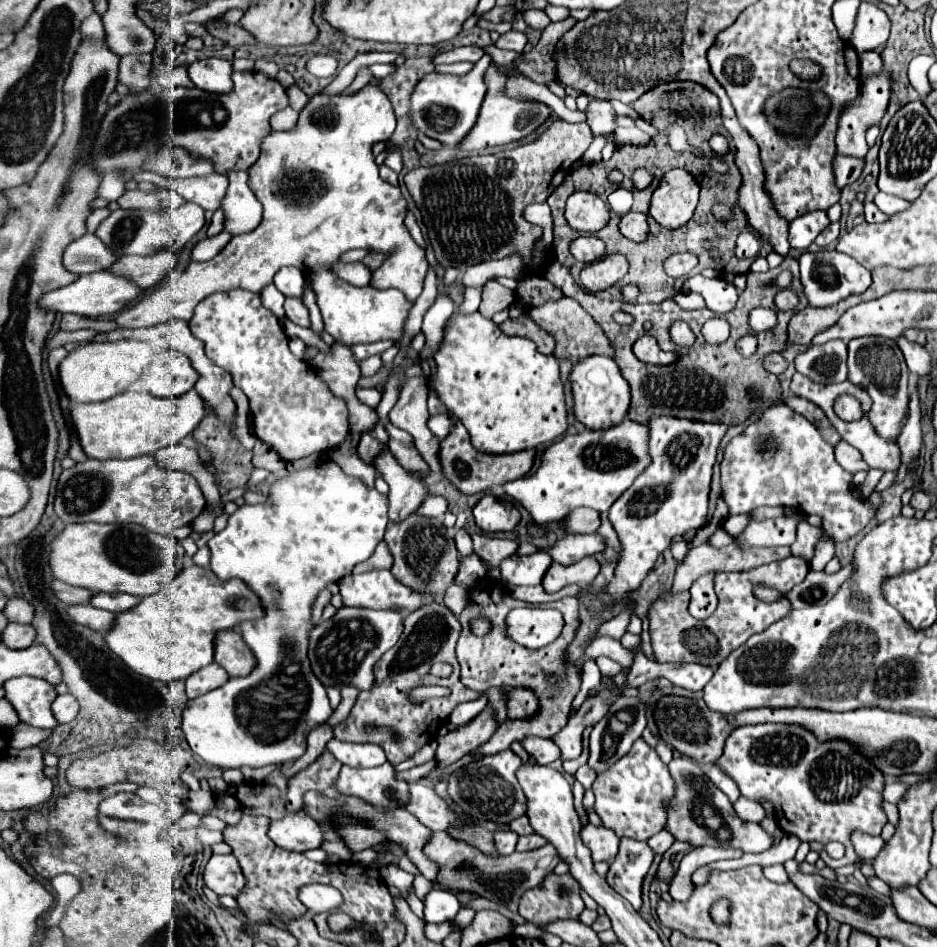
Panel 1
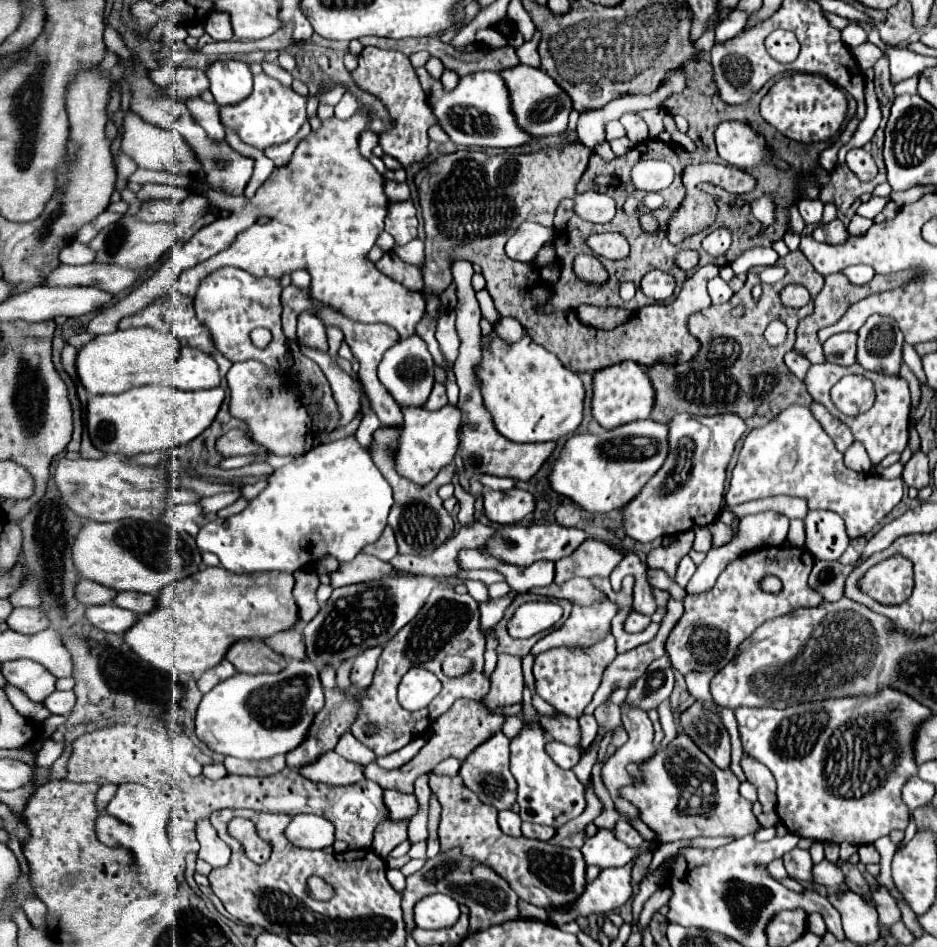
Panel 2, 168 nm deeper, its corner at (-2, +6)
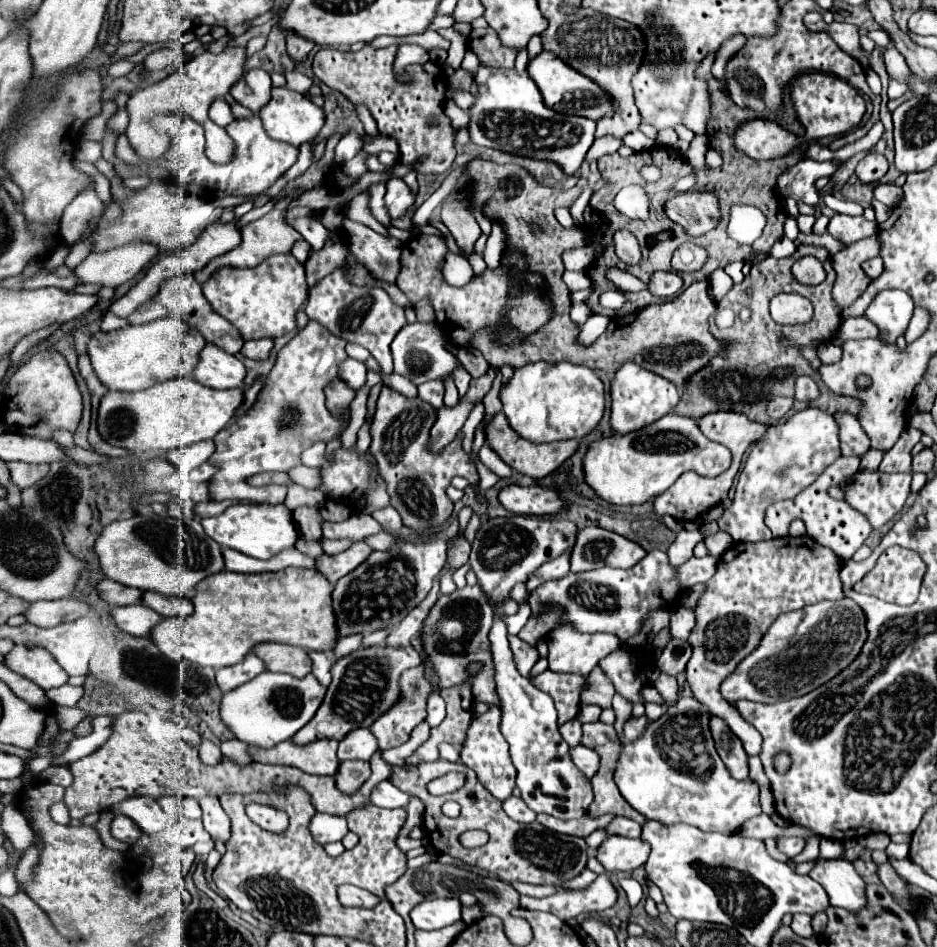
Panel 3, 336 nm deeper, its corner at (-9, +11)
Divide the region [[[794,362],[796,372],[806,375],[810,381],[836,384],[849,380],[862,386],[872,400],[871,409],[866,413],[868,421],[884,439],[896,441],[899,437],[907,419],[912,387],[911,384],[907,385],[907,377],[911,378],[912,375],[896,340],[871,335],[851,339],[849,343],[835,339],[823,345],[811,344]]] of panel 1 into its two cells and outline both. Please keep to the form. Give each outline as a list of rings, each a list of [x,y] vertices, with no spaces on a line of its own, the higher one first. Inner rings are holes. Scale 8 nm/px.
[[[873,335],[851,339],[848,343],[847,364],[848,380],[866,389],[872,400],[871,409],[866,413],[868,421],[881,437],[896,441],[907,419],[912,387],[911,384],[907,385],[907,377],[911,378],[912,375],[896,340]]]
[[[839,339],[823,345],[811,344],[795,359],[796,372],[820,384],[836,384],[848,380],[848,343]]]

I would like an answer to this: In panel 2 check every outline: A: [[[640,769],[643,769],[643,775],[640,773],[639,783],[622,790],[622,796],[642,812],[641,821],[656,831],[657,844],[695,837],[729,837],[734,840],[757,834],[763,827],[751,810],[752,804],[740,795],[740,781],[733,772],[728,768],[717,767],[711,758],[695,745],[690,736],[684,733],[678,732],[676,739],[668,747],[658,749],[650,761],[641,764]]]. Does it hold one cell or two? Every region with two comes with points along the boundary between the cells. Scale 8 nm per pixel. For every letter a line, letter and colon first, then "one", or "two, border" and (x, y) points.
A: one

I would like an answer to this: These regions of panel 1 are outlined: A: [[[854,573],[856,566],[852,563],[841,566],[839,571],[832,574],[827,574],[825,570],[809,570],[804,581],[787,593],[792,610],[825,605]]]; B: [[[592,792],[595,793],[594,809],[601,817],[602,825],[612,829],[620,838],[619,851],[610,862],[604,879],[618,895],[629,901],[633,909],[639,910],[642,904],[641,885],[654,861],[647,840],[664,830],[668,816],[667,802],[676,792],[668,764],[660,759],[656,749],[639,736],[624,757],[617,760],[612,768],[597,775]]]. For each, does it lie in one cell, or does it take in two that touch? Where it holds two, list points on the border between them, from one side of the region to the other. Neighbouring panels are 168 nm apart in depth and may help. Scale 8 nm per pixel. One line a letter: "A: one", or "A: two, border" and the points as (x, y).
A: one
B: two, border (620, 838), (628, 836), (631, 839), (646, 842)

